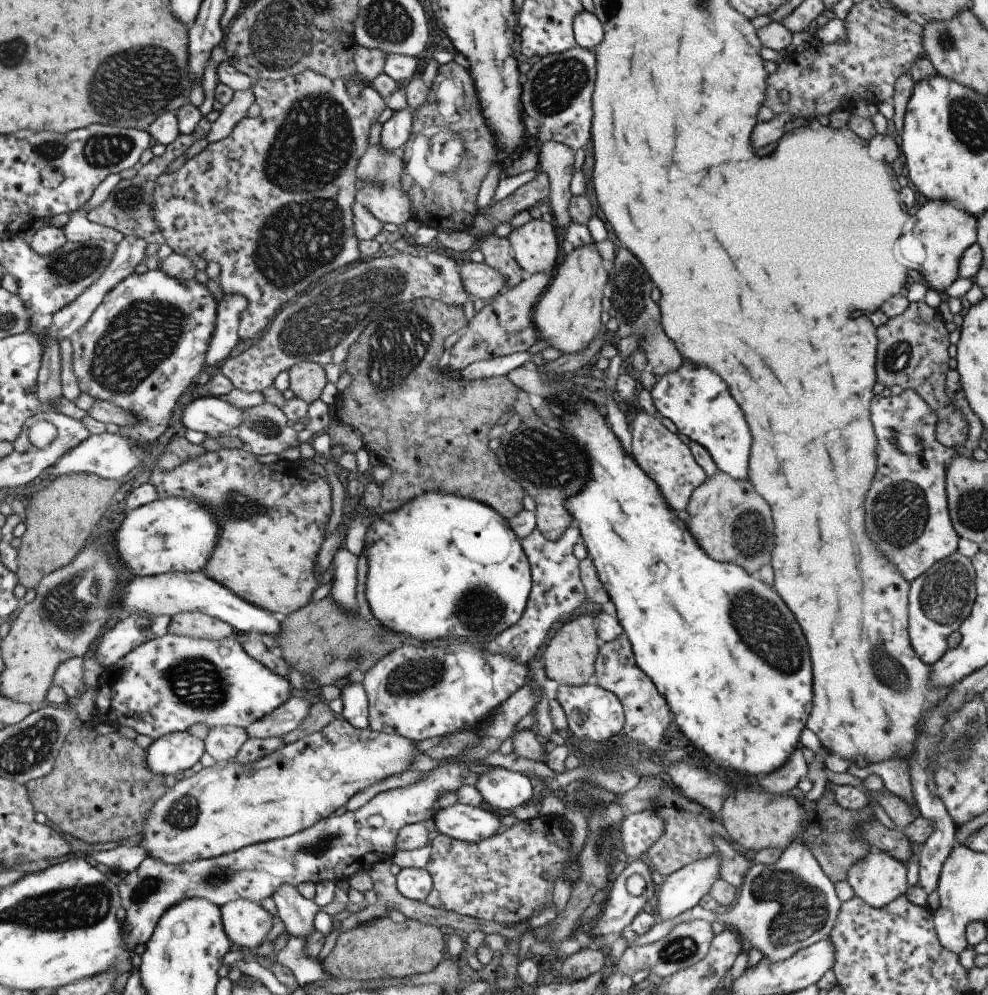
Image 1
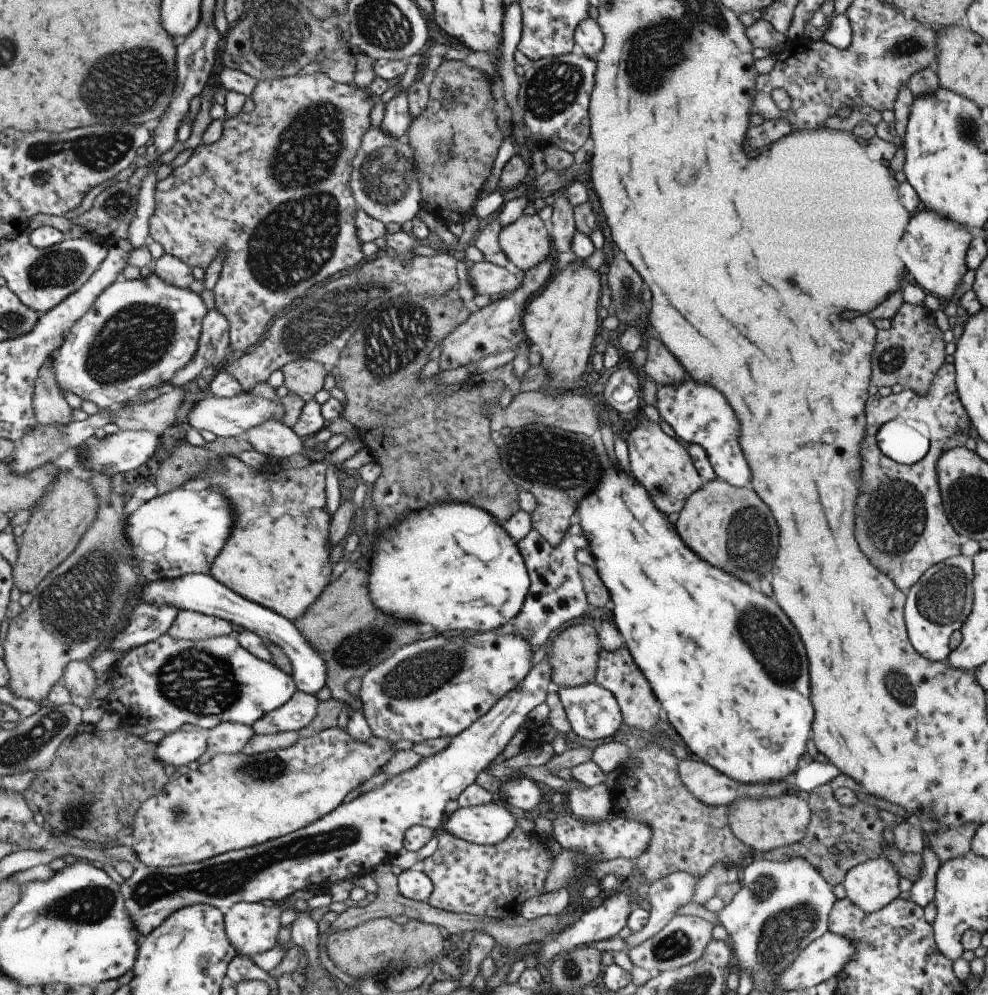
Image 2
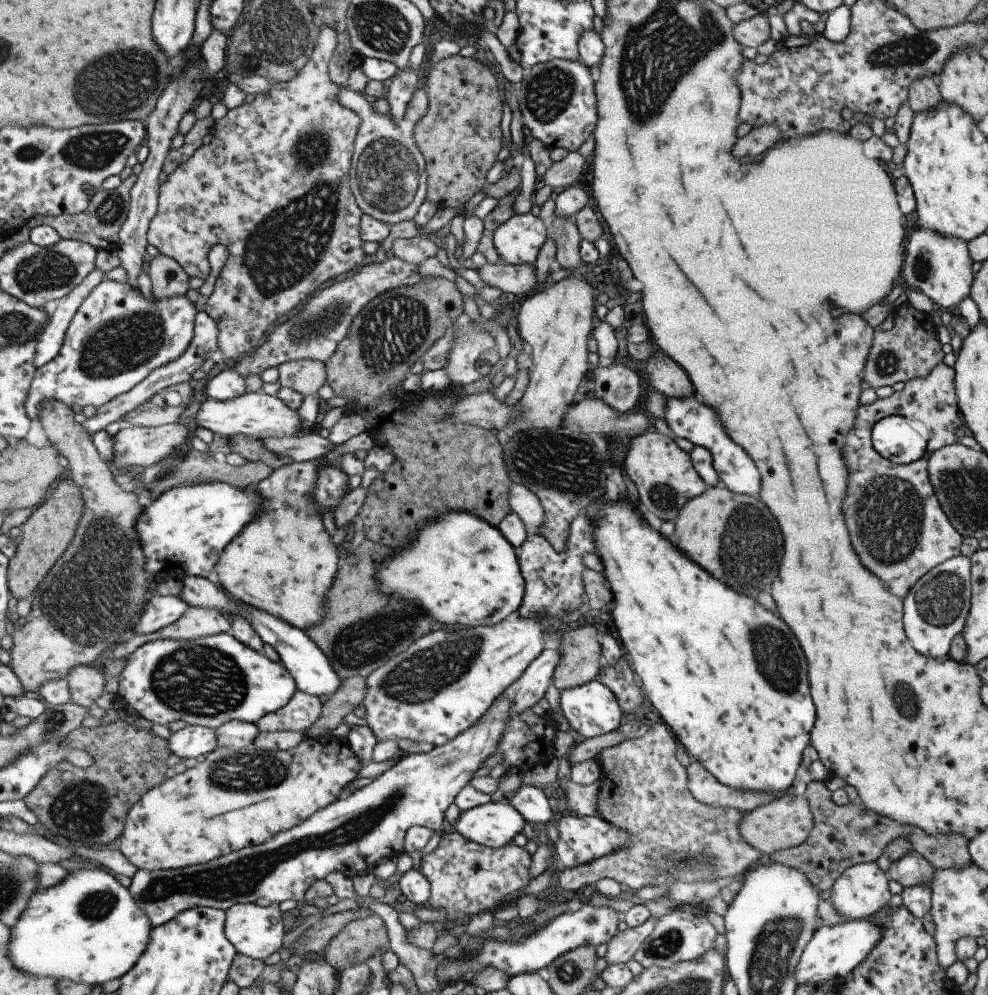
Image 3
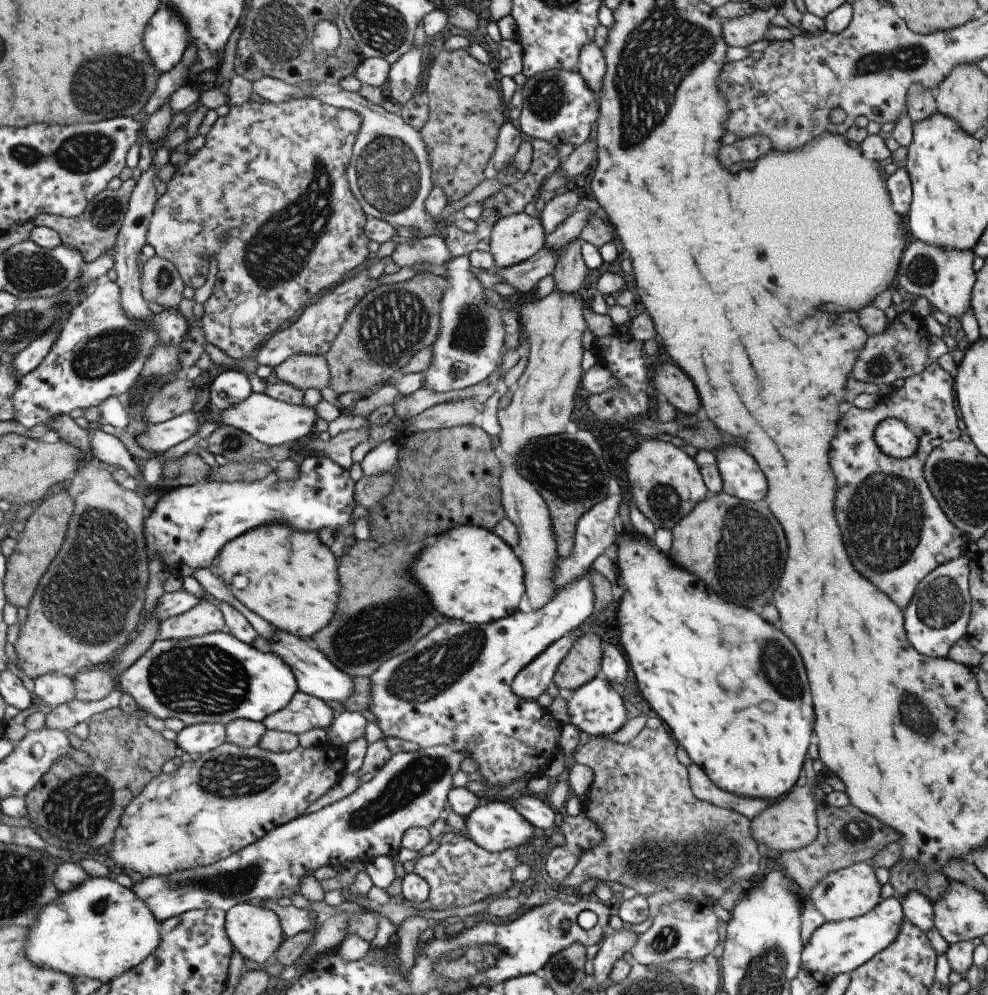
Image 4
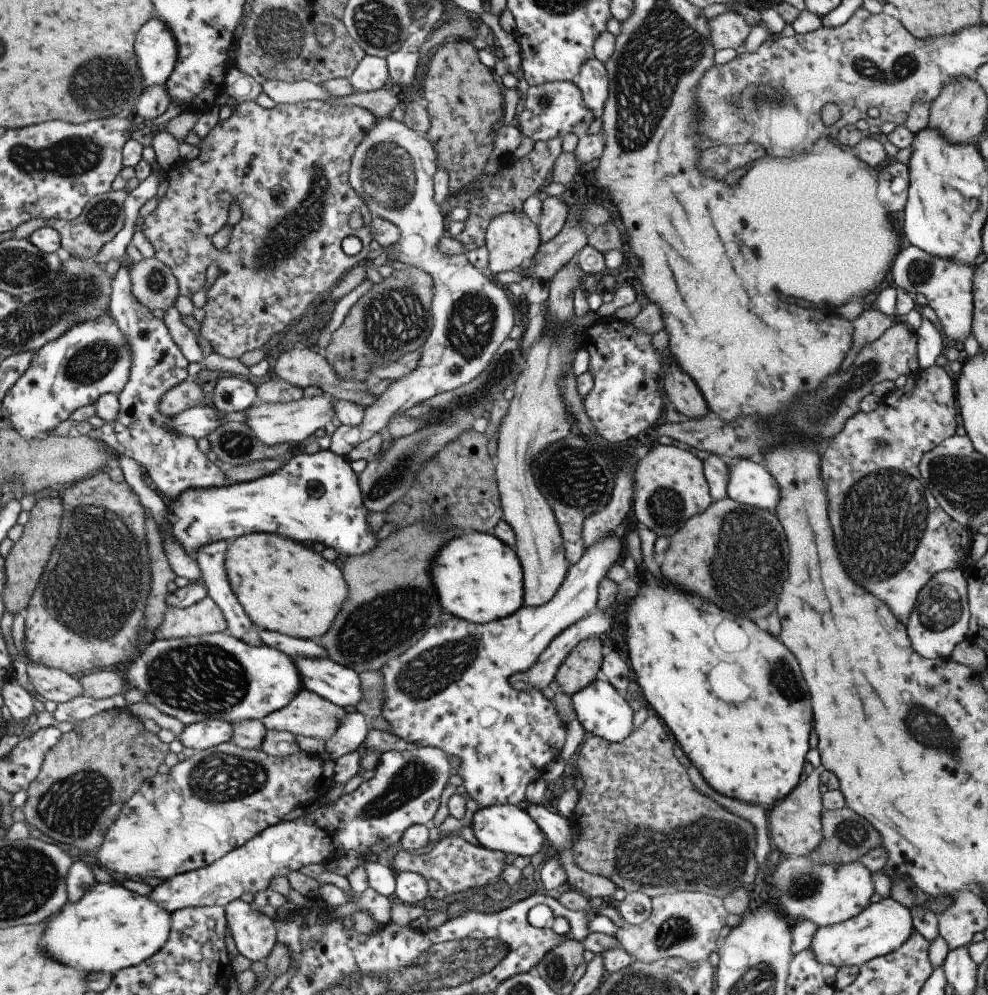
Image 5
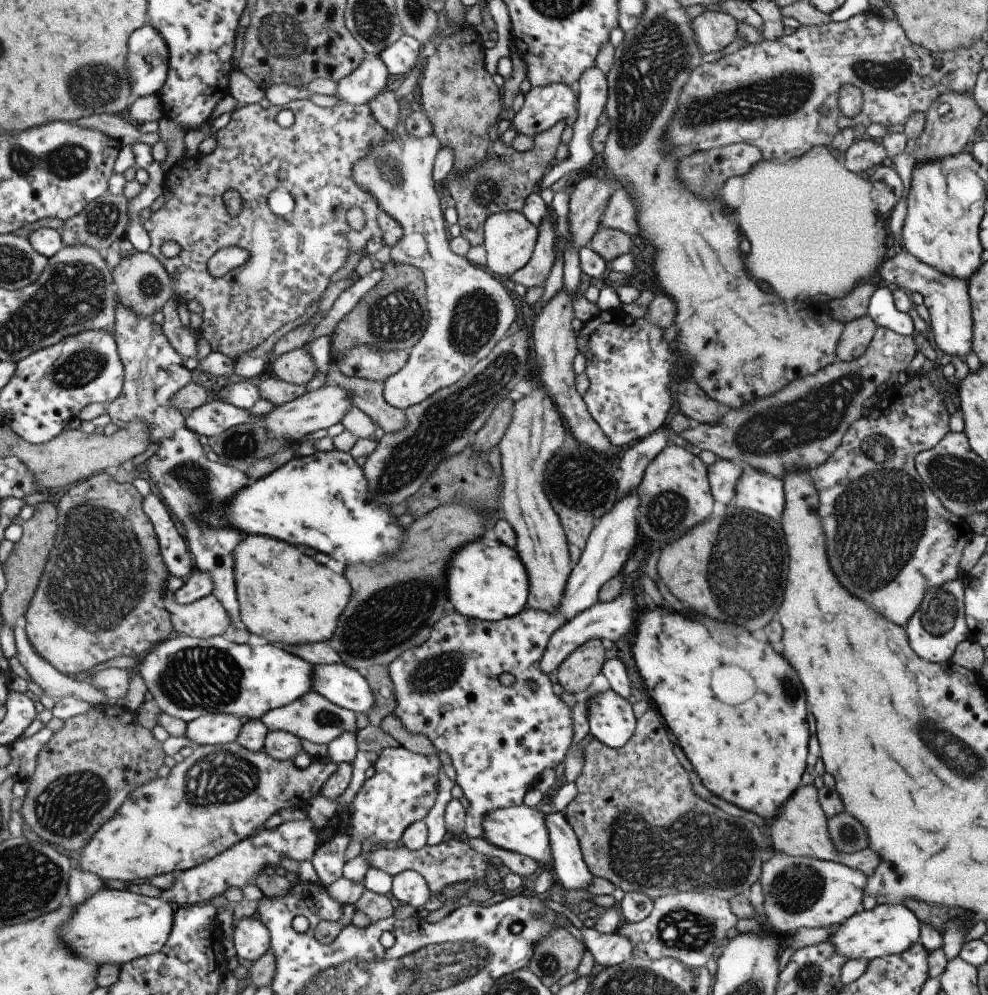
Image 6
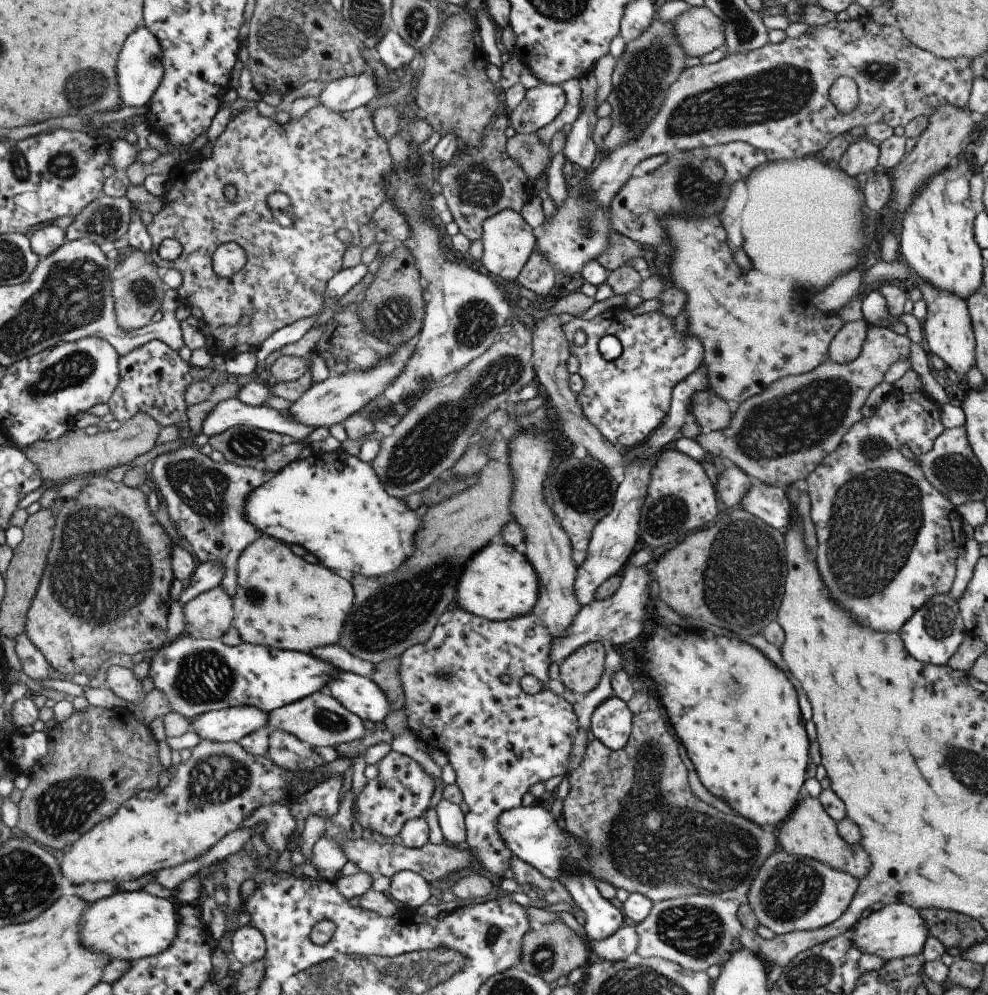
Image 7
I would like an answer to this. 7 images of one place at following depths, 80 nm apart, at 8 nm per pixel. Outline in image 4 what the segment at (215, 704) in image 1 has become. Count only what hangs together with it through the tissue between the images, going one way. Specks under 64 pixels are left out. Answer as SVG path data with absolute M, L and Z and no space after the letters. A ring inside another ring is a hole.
M225 631L186 639L156 638L142 656L119 674L116 682L116 688L129 694L146 714L157 720L179 719L184 726L199 723L226 725L233 719L260 722L268 714L281 710L298 689L291 669L277 655L259 652Z

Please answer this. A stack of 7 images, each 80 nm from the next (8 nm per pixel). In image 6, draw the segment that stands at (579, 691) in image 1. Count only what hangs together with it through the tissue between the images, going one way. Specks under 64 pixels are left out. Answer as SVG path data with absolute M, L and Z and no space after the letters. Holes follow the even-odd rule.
M610 688L595 691L583 708L586 710L589 733L605 746L619 748L632 735L636 719L631 705Z

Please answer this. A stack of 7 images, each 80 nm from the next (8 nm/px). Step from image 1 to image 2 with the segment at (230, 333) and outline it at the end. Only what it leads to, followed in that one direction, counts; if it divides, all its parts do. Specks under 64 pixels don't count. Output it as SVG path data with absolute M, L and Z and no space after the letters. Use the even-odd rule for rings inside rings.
M214 307L204 316L200 330L200 341L191 362L178 370L168 386L179 388L185 382L195 379L207 366L221 368L225 356L230 352L228 341L228 320Z

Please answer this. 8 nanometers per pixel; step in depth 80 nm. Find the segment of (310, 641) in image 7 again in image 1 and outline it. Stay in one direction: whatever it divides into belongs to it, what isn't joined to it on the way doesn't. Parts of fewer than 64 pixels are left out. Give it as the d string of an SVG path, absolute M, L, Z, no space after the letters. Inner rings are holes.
M245 447L205 452L167 472L161 472L157 468L149 476L149 484L153 484L157 499L189 496L193 500L199 500L201 504L207 503L207 510L213 510L215 505L219 538L203 570L207 578L225 586L241 600L251 602L251 606L257 606L266 612L281 613L284 617L299 606L307 604L311 590L317 584L317 576L313 576L315 556L323 543L324 530L331 514L331 492L325 478L317 473L311 474L305 468L285 474L277 472L271 464L257 464L255 455Z

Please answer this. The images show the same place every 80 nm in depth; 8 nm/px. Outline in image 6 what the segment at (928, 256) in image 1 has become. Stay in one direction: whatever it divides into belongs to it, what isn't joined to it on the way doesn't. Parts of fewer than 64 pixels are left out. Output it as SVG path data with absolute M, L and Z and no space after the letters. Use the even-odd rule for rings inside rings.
M903 248L901 252L888 255L876 274L876 282L879 284L899 287L909 294L912 292L921 294L923 304L929 313L927 326L930 331L930 342L938 354L965 357L972 345L972 316L967 281L936 271L935 267L922 263Z

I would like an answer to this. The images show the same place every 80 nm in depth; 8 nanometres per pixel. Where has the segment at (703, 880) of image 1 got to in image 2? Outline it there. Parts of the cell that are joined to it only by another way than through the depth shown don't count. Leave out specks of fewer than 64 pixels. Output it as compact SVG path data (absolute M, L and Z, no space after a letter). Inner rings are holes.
M679 871L649 884L647 897L650 911L647 922L638 933L631 933L625 938L628 945L624 952L659 932L675 916L677 908L691 901L699 879L688 872Z

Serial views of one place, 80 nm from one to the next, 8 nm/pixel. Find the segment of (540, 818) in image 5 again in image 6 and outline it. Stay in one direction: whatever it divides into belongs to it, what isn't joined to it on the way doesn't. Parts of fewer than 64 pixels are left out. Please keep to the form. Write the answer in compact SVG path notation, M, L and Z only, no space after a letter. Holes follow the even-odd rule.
M561 811L546 814L544 818L555 882L563 886L563 889L586 891L585 886L592 876L582 861L575 833Z

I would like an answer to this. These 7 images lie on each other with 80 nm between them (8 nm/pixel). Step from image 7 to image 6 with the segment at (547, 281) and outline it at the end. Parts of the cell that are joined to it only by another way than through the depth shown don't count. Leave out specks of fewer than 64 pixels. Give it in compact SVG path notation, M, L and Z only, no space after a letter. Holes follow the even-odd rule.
M549 205L537 226L536 243L532 250L530 259L519 270L510 274L506 279L510 279L514 284L521 284L525 288L532 286L544 286L545 279L554 260L552 252L553 234L557 234L555 213Z

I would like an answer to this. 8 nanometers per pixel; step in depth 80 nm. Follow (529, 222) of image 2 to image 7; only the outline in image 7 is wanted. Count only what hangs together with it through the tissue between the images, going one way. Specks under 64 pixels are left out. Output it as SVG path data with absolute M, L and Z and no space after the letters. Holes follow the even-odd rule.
M511 209L500 210L486 218L482 222L479 240L482 244L482 255L479 262L485 268L486 274L503 282L515 279L534 248L536 238L533 231L532 226L526 224L520 213Z

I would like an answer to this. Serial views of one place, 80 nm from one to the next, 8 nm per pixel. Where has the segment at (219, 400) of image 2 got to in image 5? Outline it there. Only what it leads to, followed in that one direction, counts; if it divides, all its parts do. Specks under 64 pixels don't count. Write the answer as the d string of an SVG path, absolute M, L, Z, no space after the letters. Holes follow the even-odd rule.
M322 394L312 399L301 398L298 401L288 403L265 402L259 397L255 397L249 406L242 410L245 416L244 423L248 429L266 445L290 445L293 449L298 449L312 438L316 428L325 426L334 414L332 404L328 396Z

